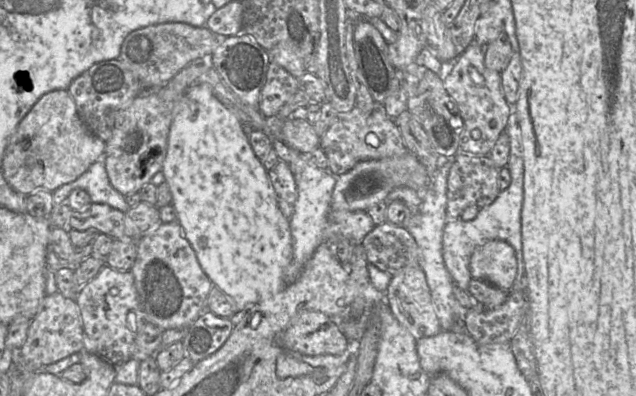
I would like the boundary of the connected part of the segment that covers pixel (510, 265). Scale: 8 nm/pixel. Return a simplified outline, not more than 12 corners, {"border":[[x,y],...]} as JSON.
{"border":[[502,240],[474,250],[472,278],[509,292],[515,250]]}

